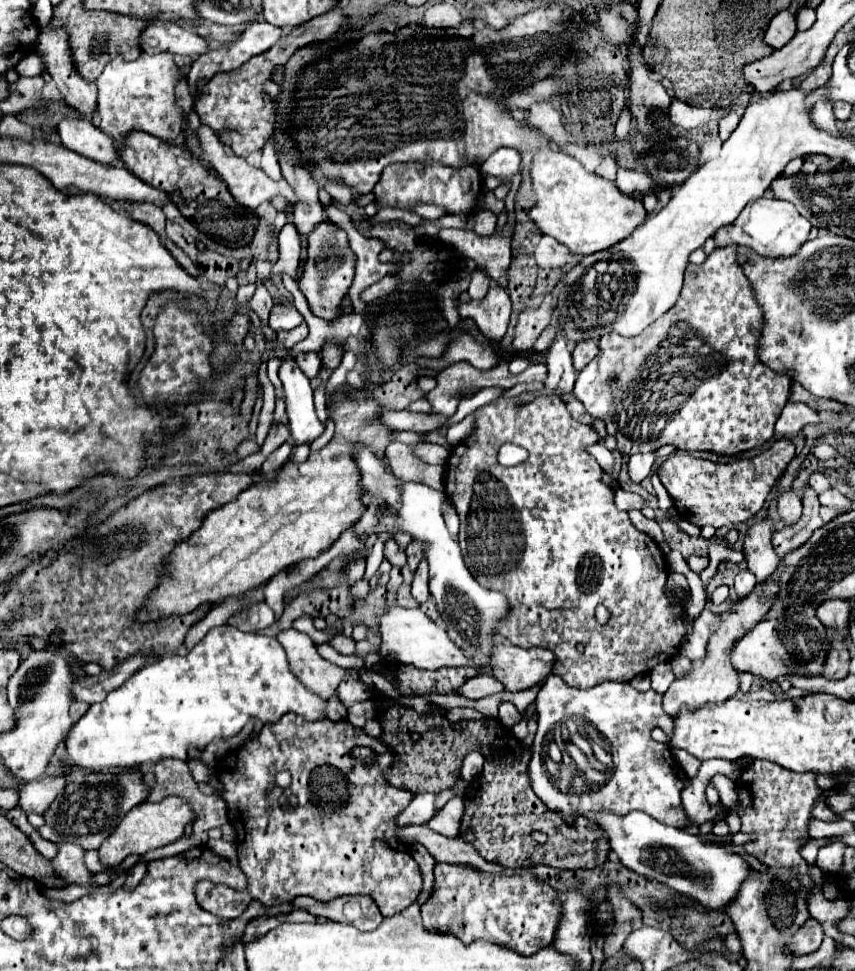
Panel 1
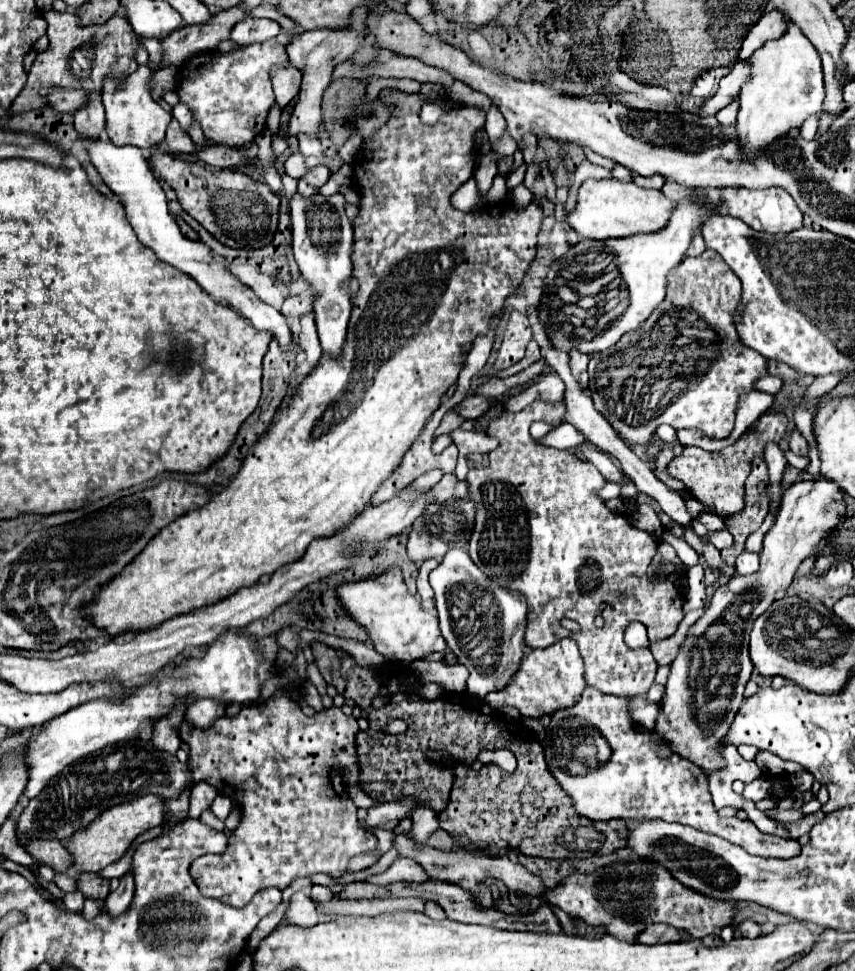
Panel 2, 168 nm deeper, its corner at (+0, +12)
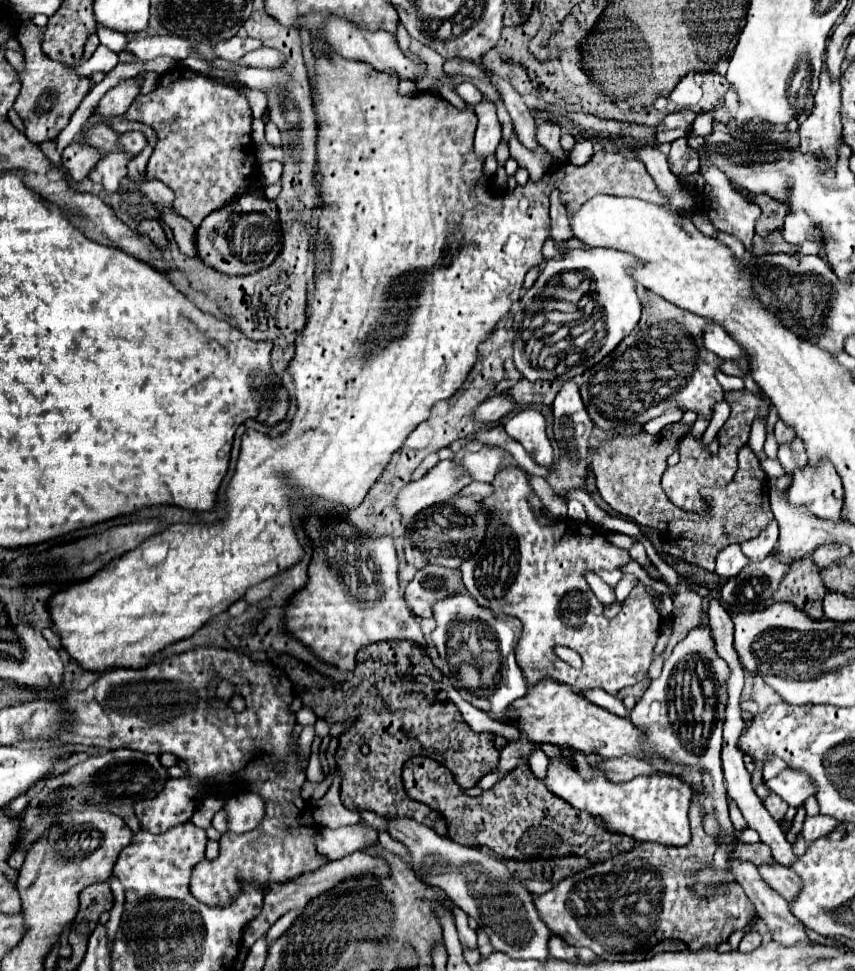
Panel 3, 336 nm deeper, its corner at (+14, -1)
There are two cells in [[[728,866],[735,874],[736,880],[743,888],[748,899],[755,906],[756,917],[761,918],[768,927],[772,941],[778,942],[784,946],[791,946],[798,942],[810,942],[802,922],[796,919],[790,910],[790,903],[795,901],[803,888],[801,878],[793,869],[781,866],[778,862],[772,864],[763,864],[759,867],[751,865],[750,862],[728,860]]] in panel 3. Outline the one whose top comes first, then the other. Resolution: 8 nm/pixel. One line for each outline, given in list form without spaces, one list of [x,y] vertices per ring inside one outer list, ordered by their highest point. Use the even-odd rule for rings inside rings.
[[[728,860],[728,866],[731,867],[732,872],[735,874],[736,880],[743,888],[744,893],[748,899],[755,906],[757,913],[756,917],[761,918],[768,927],[768,932],[771,934],[772,941],[778,942],[784,946],[791,946],[798,942],[810,942],[805,931],[805,926],[802,922],[796,919],[790,910],[790,903],[786,902],[782,896],[775,893],[768,883],[760,876],[758,867],[751,865],[750,862]]]
[[[773,861],[772,864],[760,865],[758,871],[768,886],[788,903],[795,901],[803,888],[798,874],[793,869],[781,866],[776,861]]]

